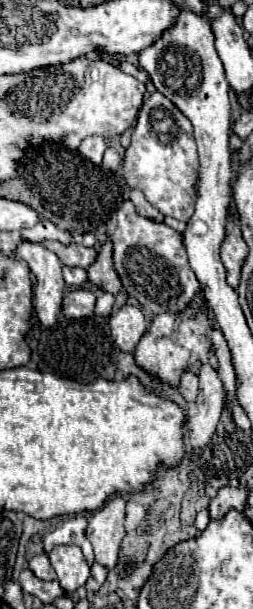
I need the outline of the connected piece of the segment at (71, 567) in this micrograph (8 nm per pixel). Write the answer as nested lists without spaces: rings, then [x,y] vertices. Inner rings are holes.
[[[58,545],[50,551],[50,563],[58,575],[58,583],[64,591],[72,593],[86,583],[90,577],[90,567],[76,545]]]

